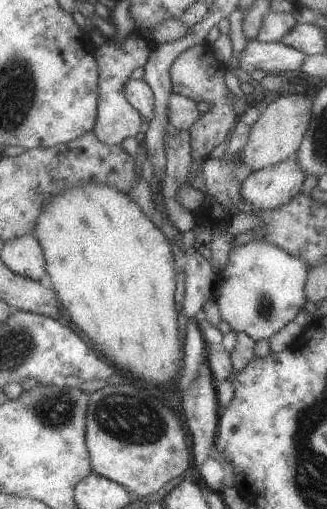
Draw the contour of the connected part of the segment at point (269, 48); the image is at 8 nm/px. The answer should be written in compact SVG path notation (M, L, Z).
M247 40L240 54L238 71L247 76L257 69L268 74L287 73L299 69L306 55L281 42Z

